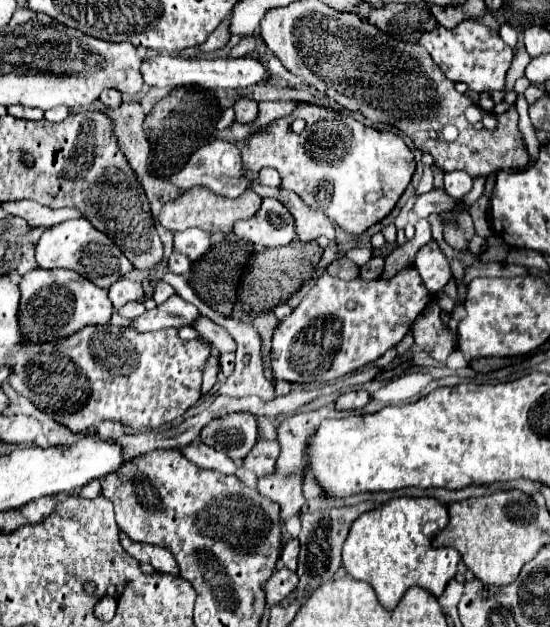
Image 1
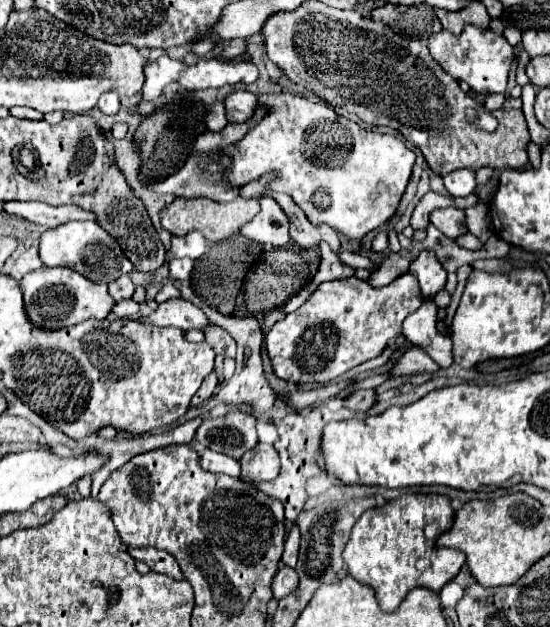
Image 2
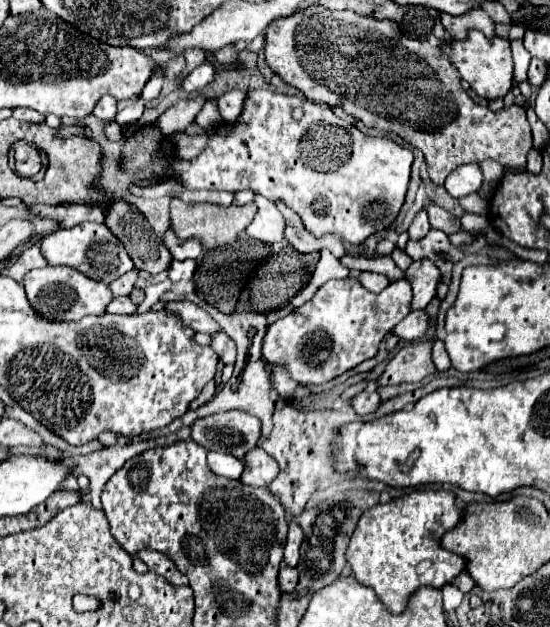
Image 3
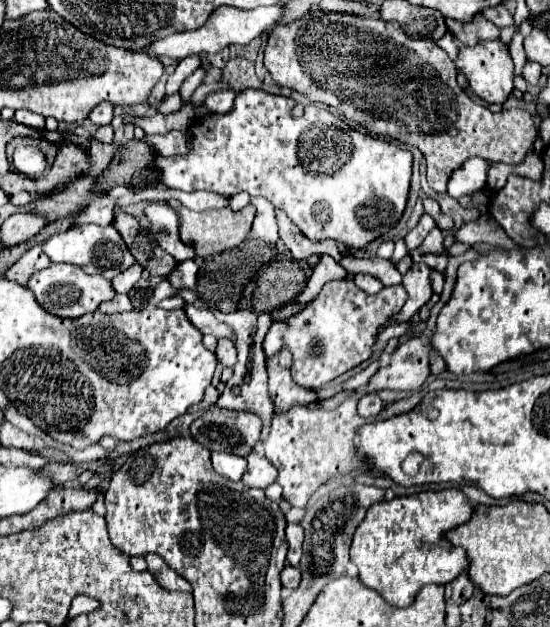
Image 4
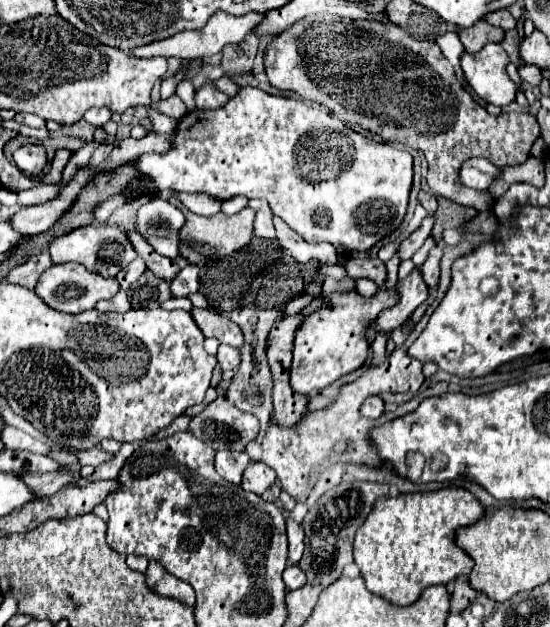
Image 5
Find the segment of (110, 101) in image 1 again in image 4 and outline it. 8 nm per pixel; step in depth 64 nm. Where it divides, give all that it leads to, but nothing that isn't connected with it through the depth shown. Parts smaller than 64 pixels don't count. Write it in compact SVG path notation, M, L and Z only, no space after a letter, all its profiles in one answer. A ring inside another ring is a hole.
M102 102L102 104L98 104L96 108L90 110L88 120L90 120L92 124L96 124L96 126L104 126L104 124L110 124L110 120L112 120L112 116L114 116L112 112L114 112L114 106Z

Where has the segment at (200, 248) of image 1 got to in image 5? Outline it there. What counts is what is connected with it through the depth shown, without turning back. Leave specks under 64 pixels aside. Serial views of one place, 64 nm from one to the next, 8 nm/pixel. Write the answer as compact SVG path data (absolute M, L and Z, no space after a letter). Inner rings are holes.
M150 198L136 214L136 232L162 256L182 260L178 256L178 232L182 218L172 216L172 204L164 198Z

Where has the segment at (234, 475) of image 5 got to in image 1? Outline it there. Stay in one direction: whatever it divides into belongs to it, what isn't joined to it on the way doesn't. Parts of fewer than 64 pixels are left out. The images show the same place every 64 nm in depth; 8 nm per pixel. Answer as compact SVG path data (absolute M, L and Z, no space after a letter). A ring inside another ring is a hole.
M200 442L198 448L194 446L188 446L188 448L182 448L182 454L186 458L190 458L194 464L198 464L200 468L206 468L206 470L218 470L218 472L224 472L224 474L236 474L236 464L224 454L224 452L218 452L206 444Z

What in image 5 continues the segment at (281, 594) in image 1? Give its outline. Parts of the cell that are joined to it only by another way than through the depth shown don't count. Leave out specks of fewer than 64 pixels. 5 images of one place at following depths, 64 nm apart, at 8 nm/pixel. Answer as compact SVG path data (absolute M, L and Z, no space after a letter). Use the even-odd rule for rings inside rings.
M288 564L286 570L284 570L284 584L286 584L288 590L296 590L302 584L306 584L306 576L304 576L304 572L298 566Z

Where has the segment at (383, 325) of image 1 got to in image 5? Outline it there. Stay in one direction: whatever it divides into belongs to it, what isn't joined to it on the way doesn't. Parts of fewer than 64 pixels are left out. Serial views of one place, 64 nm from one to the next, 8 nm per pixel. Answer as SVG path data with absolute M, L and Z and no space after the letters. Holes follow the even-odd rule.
M392 288L388 292L378 292L372 298L364 298L356 290L336 292L336 294L326 296L324 300L328 306L320 308L314 314L308 314L294 338L294 360L290 368L290 386L294 388L294 392L304 394L304 396L320 392L322 388L330 386L344 374L350 374L364 364L370 352L364 332L376 320L378 312L394 304L396 290Z

